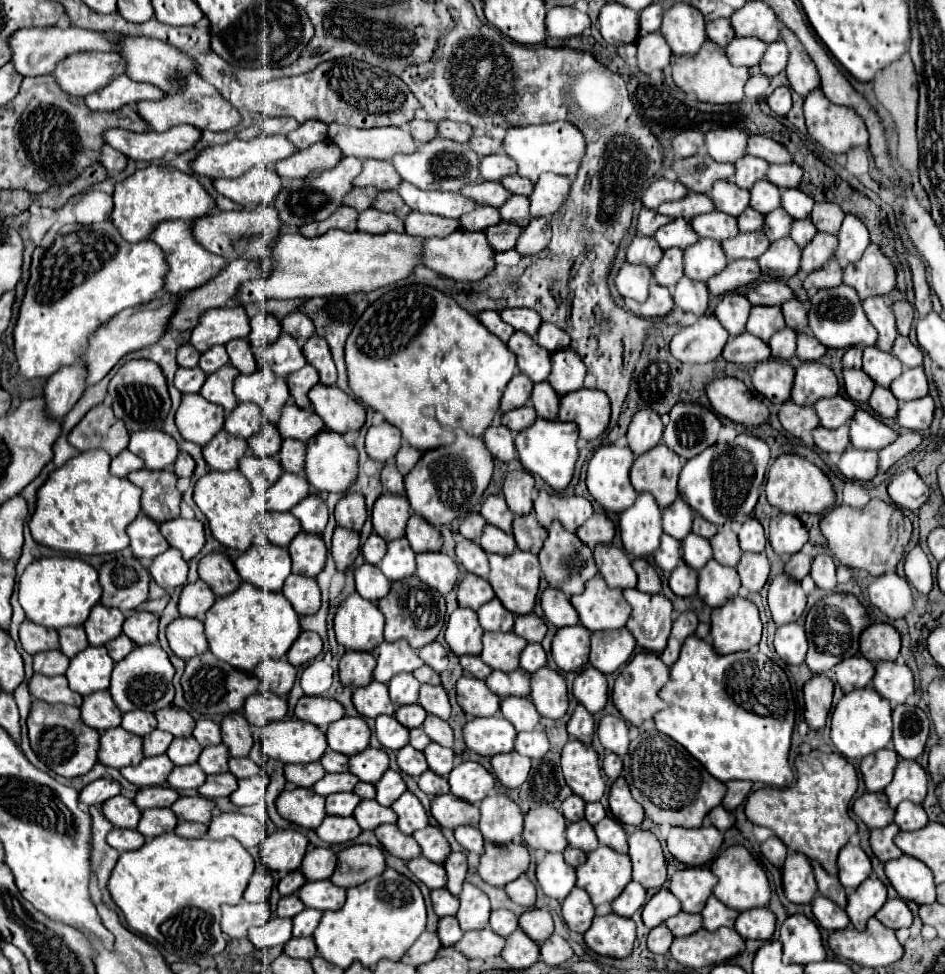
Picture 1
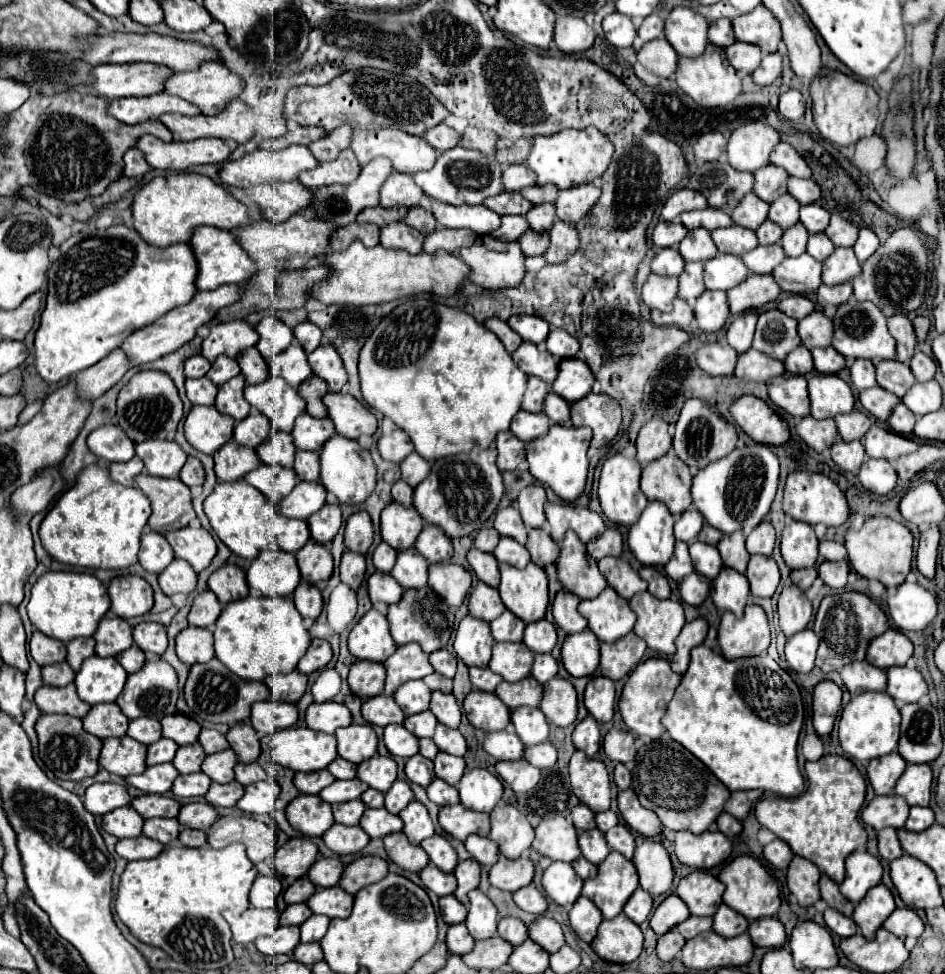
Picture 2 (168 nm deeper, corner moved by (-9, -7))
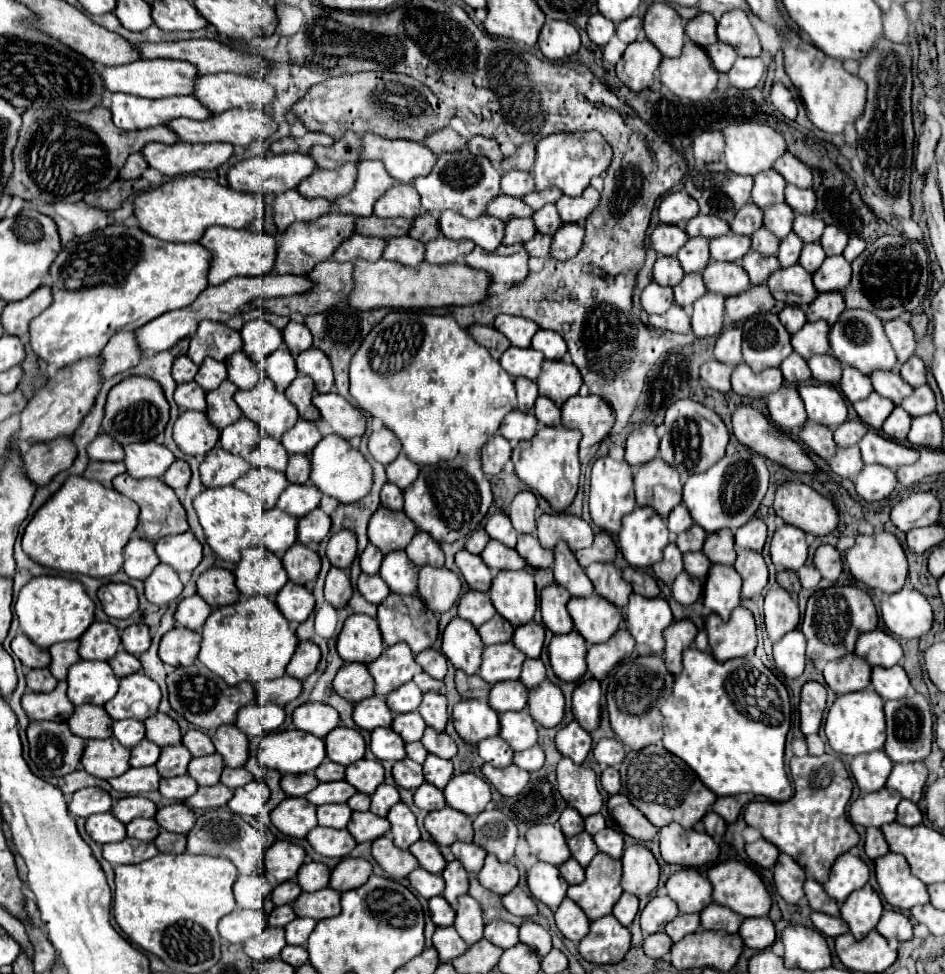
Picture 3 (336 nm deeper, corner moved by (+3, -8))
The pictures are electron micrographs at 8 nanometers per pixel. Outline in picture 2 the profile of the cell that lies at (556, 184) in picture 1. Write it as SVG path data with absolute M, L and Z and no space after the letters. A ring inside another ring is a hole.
M582 184L582 186L558 190L558 198L554 202L556 218L568 224L578 222L582 216L590 212L590 208L598 198L600 198L600 188L594 184Z

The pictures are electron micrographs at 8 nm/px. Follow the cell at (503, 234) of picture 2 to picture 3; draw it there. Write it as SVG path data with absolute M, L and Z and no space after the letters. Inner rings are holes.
M512 219L506 223L506 235L504 245L516 245L526 243L536 235L536 225L532 219Z

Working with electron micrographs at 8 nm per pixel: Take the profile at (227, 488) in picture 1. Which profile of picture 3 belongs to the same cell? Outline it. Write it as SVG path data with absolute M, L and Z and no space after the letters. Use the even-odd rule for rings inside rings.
M214 487L214 489L204 489L196 499L194 499L194 509L198 513L200 525L204 527L206 543L210 549L222 557L224 561L240 561L240 551L246 547L264 547L262 539L274 529L276 519L278 519L277 507L263 509L260 499L254 499L252 495L246 495L244 491L236 487Z

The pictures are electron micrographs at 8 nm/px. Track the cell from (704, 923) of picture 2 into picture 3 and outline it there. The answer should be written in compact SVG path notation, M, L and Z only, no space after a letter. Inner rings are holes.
M692 913L692 915L678 915L674 921L670 921L666 925L666 933L670 935L672 941L680 941L684 935L694 933L700 929L700 915Z

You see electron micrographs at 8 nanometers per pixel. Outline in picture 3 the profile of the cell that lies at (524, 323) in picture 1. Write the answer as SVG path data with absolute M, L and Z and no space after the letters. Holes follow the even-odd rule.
M498 315L494 319L494 327L500 333L504 333L514 347L528 347L532 335L540 329L534 321L524 317L512 317L512 315Z

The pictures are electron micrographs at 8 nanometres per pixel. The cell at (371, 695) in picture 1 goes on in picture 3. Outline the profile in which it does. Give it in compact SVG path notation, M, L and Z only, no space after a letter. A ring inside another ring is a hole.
M368 697L354 705L354 723L360 729L374 731L376 727L390 727L392 725L392 713L382 697Z

